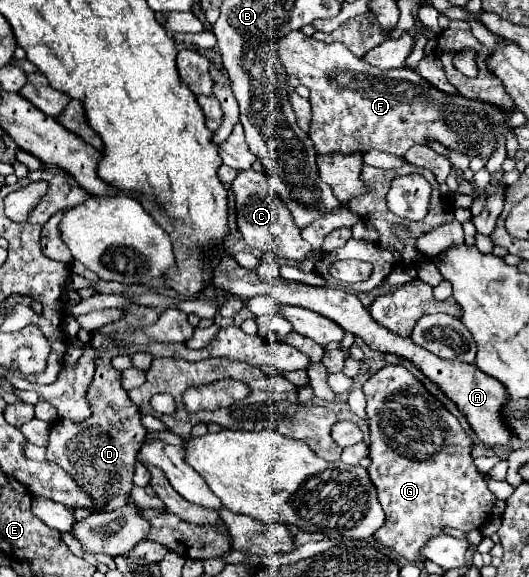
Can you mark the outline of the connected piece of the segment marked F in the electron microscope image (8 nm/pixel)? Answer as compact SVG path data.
M291 31L275 41L273 51L285 73L297 77L311 91L313 121L309 139L319 153L365 153L379 149L403 157L409 147L425 145L425 139L433 139L451 151L487 161L495 139L505 135L509 115L499 107L471 101L463 95L445 95L409 67L379 71L347 51L343 43L327 45L301 31Z

